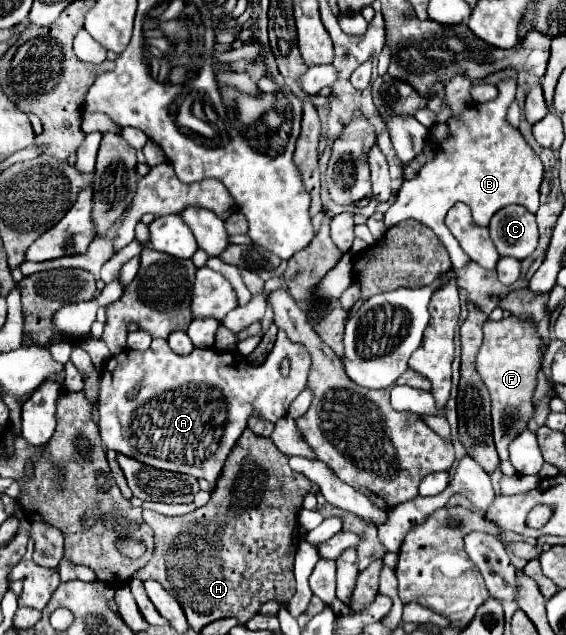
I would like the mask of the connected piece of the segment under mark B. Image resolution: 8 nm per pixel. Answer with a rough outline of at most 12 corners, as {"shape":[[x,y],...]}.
{"shape":[[516,80],[448,120],[450,138],[384,214],[418,220],[468,264],[444,216],[488,226],[538,210],[542,162],[506,122]]}

